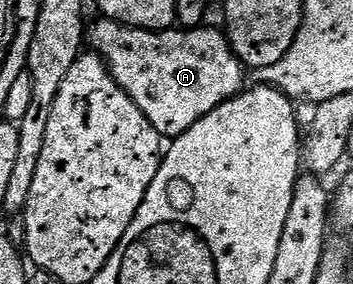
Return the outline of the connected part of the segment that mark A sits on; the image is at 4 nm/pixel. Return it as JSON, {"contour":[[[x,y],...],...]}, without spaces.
{"contour":[[[98,17],[88,27],[88,43],[95,52],[101,53],[110,74],[130,95],[131,101],[148,117],[148,121],[164,137],[183,135],[196,121],[208,117],[224,101],[228,101],[243,90],[247,72],[229,39],[221,30],[205,26],[193,29],[167,29],[165,31],[143,31],[141,27],[128,27],[114,19]]]}

